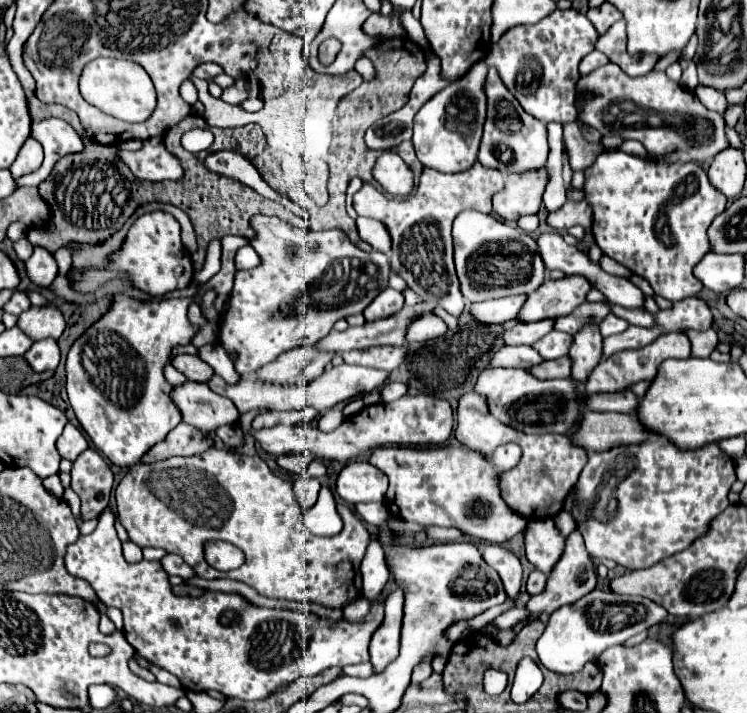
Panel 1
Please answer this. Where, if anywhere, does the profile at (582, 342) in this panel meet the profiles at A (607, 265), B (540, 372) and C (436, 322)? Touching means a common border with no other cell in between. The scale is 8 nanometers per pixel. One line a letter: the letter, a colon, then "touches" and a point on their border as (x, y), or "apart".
A: apart
B: touches (569, 366)
C: apart

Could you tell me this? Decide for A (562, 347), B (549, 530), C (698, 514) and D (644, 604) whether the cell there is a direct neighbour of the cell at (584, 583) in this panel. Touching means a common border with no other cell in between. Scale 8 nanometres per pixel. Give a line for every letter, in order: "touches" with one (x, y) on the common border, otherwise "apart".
A: apart
B: touches (560, 557)
C: touches (585, 546)
D: touches (575, 600)

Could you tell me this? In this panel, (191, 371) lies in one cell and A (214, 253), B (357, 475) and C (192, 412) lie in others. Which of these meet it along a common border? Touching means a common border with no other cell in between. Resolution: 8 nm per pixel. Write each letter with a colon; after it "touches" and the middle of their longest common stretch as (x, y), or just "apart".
A: apart
B: apart
C: touches (196, 381)

